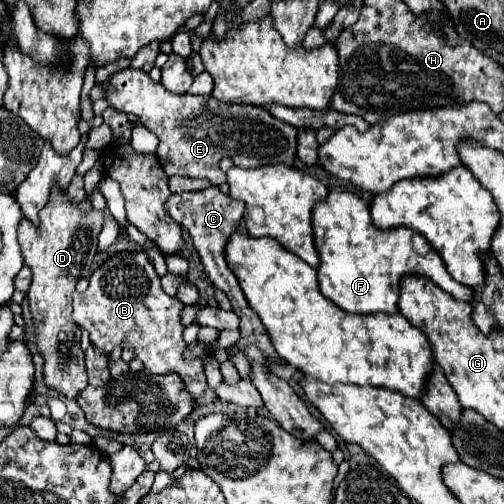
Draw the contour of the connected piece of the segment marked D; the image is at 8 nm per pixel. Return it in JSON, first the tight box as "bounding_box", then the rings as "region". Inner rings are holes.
{"bounding_box":[19,186,103,398],"region":[[[53,186],[49,194],[49,202],[39,212],[39,226],[31,224],[25,216],[19,222],[19,244],[25,258],[25,264],[33,270],[33,284],[27,292],[31,314],[37,328],[37,348],[43,354],[45,366],[45,382],[55,388],[57,392],[65,394],[67,398],[75,398],[77,392],[81,392],[87,386],[87,370],[85,370],[85,356],[81,350],[81,330],[71,318],[71,294],[75,290],[75,284],[79,280],[79,272],[89,272],[93,258],[97,254],[97,236],[103,226],[103,212],[101,210],[79,210],[77,202],[73,202],[65,190]]]}

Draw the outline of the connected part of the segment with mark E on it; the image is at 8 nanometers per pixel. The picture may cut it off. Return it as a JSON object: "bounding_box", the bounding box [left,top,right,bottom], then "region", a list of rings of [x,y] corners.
{"bounding_box":[101,68,297,186],"region":[[[137,68],[119,70],[101,86],[113,110],[135,114],[143,126],[157,134],[159,146],[155,156],[167,176],[205,178],[211,186],[219,186],[223,184],[223,172],[219,170],[219,160],[223,156],[233,158],[233,162],[243,168],[277,162],[293,166],[295,162],[297,128],[269,116],[263,108],[217,102],[213,96],[173,94],[161,82],[153,82],[147,72]]]}

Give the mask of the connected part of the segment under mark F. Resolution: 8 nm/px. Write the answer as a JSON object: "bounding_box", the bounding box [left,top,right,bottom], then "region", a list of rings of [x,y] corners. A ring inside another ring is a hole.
{"bounding_box":[311,188,473,314],"region":[[[329,188],[327,198],[317,202],[311,214],[315,248],[321,260],[317,266],[319,290],[339,308],[351,314],[395,314],[399,300],[399,278],[407,272],[429,276],[437,286],[459,300],[473,300],[473,290],[457,284],[449,276],[441,256],[421,234],[405,226],[395,230],[377,228],[371,222],[369,206],[355,192],[345,188]]]}

